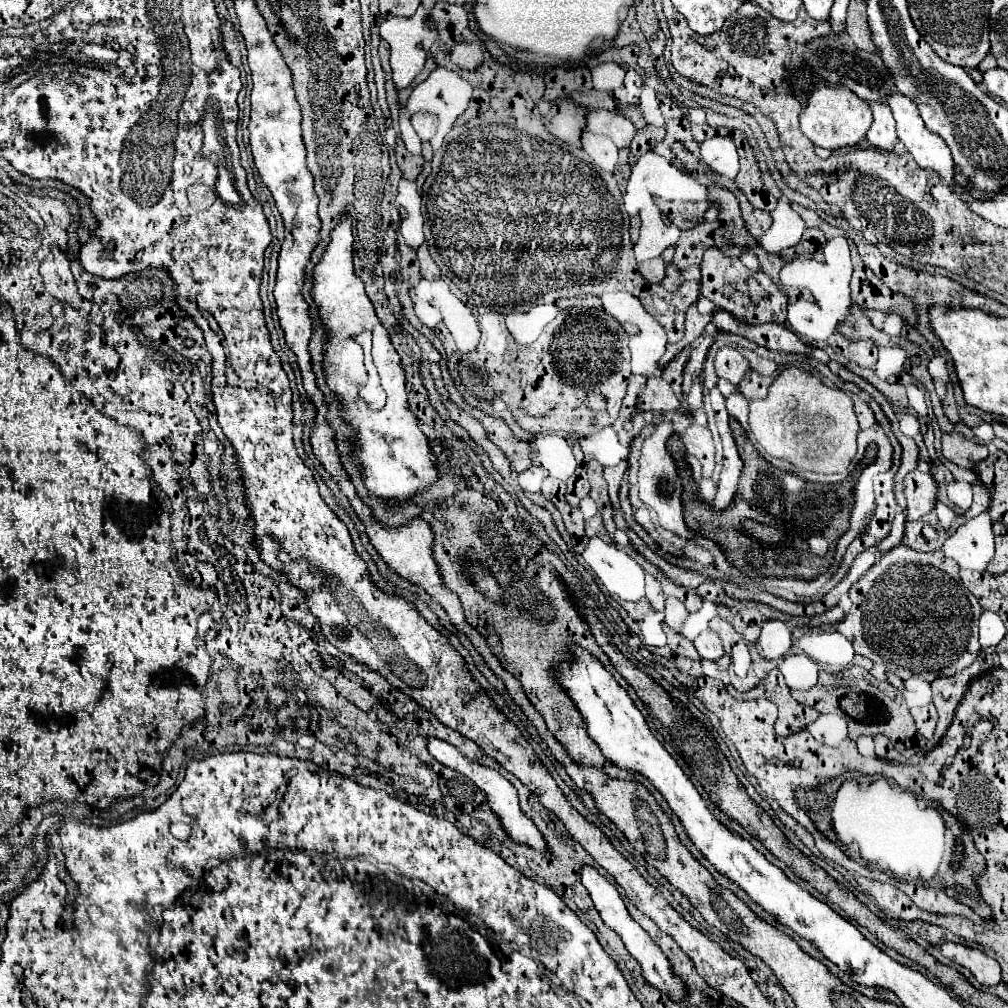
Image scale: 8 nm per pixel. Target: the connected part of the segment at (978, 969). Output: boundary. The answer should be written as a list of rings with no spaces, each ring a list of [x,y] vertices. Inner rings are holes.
[[[945,942],[941,946],[941,954],[957,964],[961,964],[963,968],[967,968],[979,984],[983,986],[997,986],[1001,984],[1001,966],[995,958],[985,956],[981,950],[971,950],[965,948],[961,944],[953,944],[953,942]]]

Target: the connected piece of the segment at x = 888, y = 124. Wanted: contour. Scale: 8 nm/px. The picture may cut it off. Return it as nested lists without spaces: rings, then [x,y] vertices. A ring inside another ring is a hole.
[[[869,102],[869,108],[873,112],[873,124],[867,132],[869,142],[881,150],[893,150],[897,144],[897,134],[887,102]]]

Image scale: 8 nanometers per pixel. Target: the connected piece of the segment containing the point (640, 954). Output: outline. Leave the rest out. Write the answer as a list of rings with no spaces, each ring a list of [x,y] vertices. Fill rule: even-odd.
[[[583,866],[581,882],[583,882],[583,886],[589,890],[591,900],[593,900],[593,904],[595,904],[595,908],[599,910],[603,922],[621,936],[627,952],[629,952],[629,954],[639,962],[639,966],[643,968],[643,978],[645,978],[653,988],[665,992],[673,1002],[681,1002],[681,1000],[687,996],[687,984],[683,982],[683,978],[681,978],[679,974],[673,972],[673,964],[669,964],[669,958],[667,958],[667,956],[661,952],[661,948],[651,940],[651,936],[629,916],[629,912],[627,912],[627,908],[625,908],[625,904],[623,904],[623,898],[621,898],[619,892],[617,892],[617,888],[615,888],[613,884],[609,884],[593,866]]]

